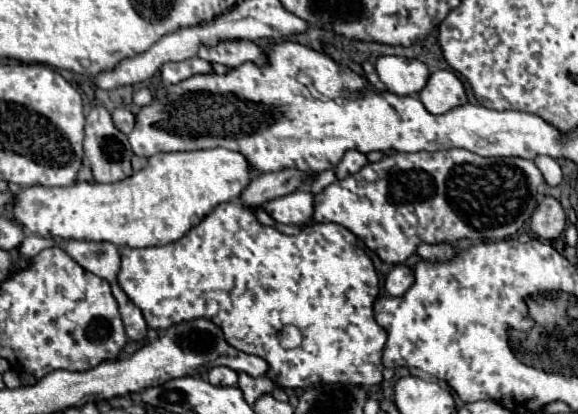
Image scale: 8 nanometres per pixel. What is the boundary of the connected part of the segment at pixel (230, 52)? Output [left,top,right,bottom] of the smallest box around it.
[198,40,266,68]

